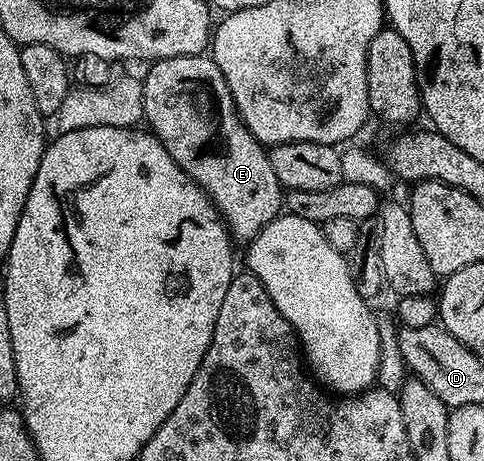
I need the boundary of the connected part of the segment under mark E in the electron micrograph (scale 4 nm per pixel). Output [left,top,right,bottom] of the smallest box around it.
[142,56,285,242]

